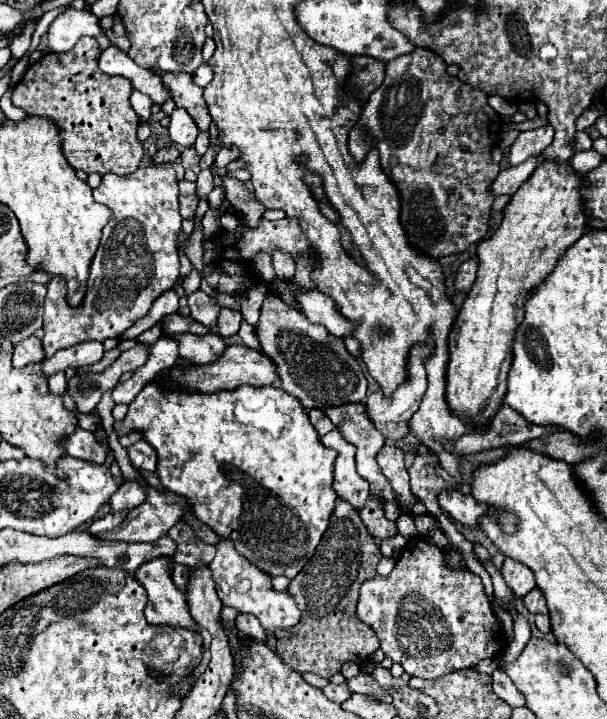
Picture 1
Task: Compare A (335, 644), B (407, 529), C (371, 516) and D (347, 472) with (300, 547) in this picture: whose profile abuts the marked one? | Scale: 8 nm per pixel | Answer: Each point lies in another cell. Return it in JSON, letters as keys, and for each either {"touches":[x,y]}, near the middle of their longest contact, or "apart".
{"A":{"touches":[320,539]},"B":"apart","C":"apart","D":{"touches":[333,466]}}

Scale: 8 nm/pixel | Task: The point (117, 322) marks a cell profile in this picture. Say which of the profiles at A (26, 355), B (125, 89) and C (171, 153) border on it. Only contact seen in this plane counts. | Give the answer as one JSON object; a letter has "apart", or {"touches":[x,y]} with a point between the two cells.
{"A":{"touches":[43,349]},"B":{"touches":[121,174]},"C":{"touches":[161,165]}}

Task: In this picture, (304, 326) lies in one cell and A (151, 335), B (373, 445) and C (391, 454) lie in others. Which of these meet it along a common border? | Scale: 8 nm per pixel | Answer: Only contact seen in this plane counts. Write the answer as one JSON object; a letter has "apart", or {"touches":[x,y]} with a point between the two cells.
{"A":"apart","B":{"touches":[343,404]},"C":"apart"}

